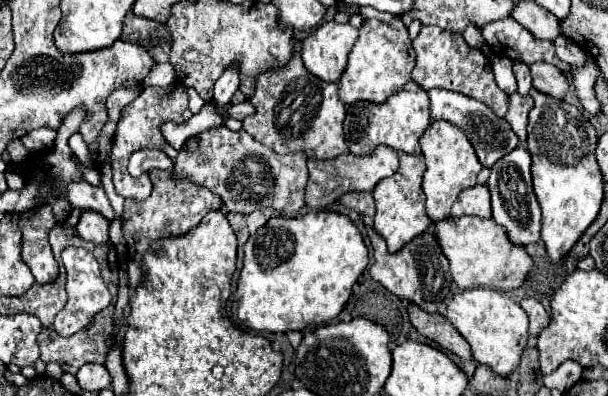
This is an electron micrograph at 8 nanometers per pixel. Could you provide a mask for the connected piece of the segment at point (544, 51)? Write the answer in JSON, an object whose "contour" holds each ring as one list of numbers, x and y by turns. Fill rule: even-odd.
{"contour":[[505,18,497,22,489,22,483,28,483,38,499,56,507,56,511,60,523,60,525,64,547,62,557,66,563,72,569,72,571,66,561,62,555,56,553,42,537,40,529,30,525,30,517,20]]}

